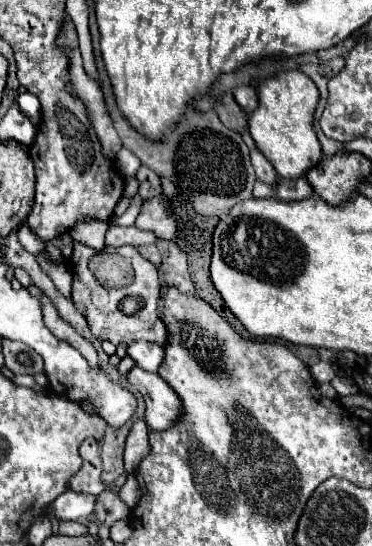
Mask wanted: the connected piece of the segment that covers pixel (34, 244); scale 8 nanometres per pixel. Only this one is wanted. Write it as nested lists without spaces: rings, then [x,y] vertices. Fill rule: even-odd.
[[[26,222],[18,228],[18,240],[20,240],[20,244],[22,244],[30,254],[44,252],[44,248],[46,248],[46,242],[40,240],[40,238],[30,230],[30,226],[28,226]]]

